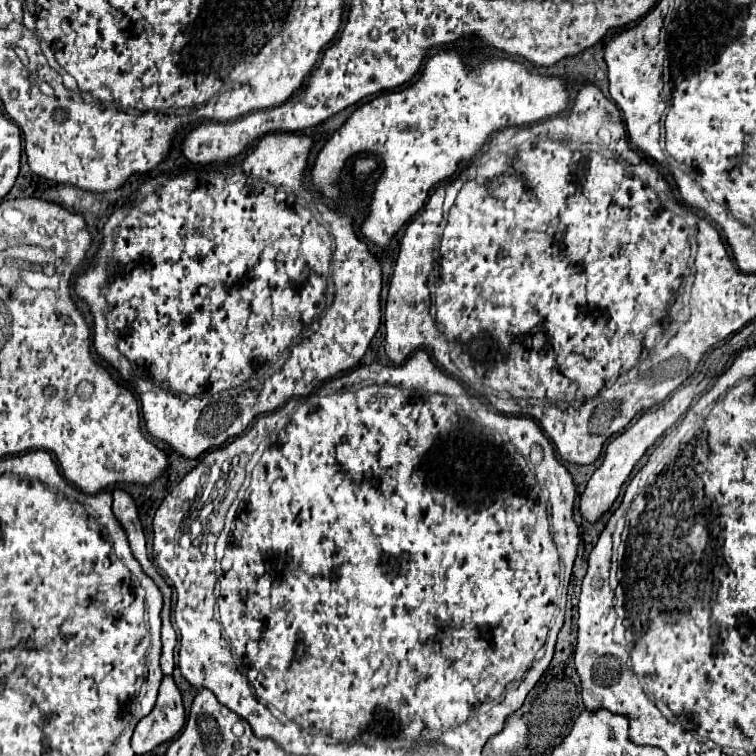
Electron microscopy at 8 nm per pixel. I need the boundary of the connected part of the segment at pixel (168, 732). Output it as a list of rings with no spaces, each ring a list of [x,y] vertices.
[[[164,677],[158,701],[148,717],[142,717],[132,735],[132,749],[136,755],[152,751],[156,745],[172,739],[184,725],[184,707],[180,691],[172,677]]]

